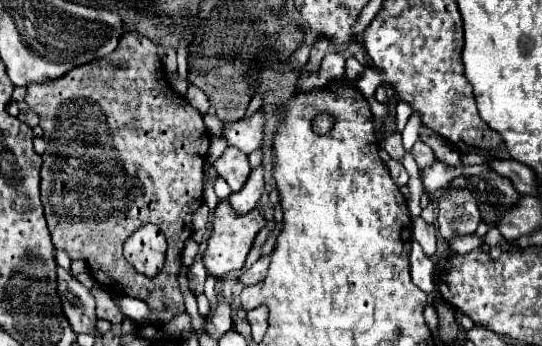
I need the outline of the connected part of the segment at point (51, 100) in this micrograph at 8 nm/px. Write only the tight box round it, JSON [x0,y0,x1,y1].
[24,32,210,326]

